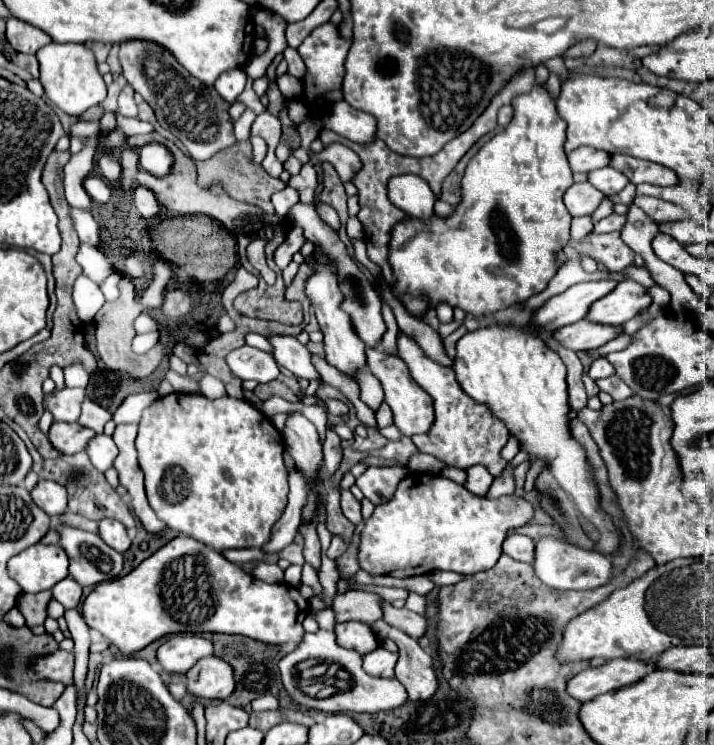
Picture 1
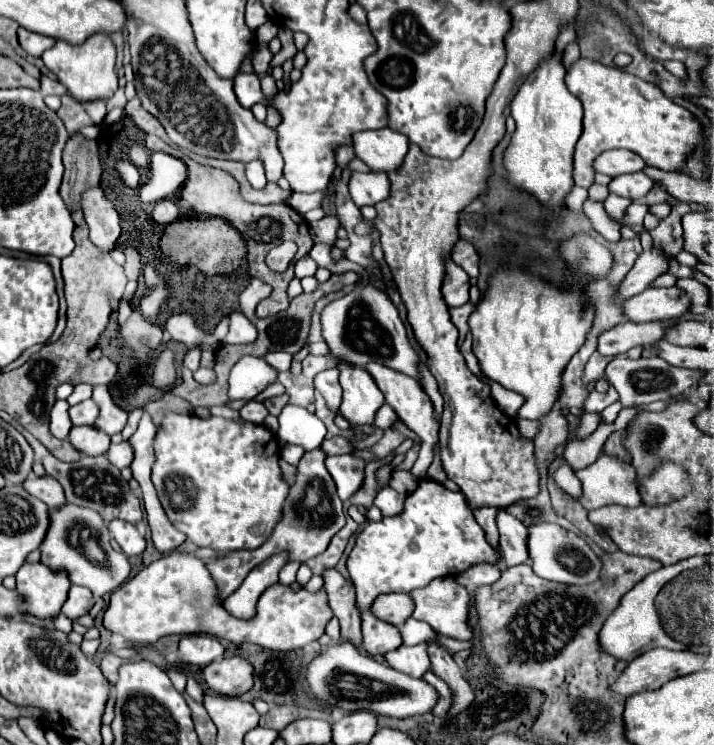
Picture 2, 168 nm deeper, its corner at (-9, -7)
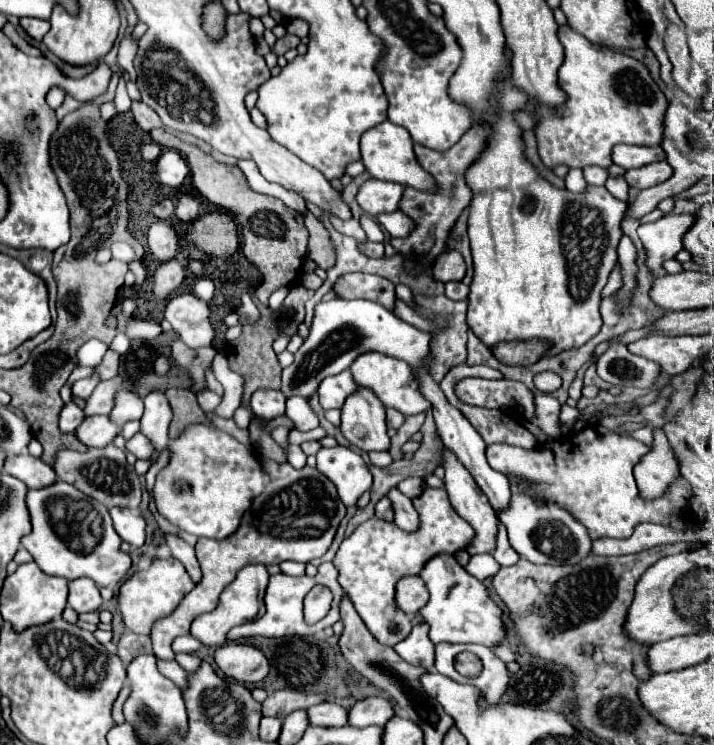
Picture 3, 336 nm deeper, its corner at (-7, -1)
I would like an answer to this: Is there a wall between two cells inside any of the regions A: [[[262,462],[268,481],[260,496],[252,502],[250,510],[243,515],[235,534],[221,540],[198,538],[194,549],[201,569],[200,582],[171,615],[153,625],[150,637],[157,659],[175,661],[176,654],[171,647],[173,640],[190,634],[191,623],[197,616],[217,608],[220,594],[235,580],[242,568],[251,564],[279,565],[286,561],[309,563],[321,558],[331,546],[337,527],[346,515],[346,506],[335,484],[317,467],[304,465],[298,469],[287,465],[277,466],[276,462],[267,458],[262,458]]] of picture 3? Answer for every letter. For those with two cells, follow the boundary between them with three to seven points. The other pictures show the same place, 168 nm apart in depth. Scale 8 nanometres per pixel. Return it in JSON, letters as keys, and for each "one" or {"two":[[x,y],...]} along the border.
{"A":"one"}

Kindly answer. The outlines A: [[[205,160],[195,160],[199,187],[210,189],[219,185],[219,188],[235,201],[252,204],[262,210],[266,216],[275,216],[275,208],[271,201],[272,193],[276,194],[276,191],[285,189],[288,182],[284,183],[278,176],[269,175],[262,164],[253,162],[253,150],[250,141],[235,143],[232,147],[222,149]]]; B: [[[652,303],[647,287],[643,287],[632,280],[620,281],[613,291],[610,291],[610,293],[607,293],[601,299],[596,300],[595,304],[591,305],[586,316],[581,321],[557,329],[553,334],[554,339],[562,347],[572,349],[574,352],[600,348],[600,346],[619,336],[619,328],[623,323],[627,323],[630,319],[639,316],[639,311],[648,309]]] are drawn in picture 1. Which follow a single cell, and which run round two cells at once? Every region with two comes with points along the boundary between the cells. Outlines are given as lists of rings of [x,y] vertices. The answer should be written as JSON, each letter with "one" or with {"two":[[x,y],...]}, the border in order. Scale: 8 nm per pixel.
{"A":"one","B":{"two":[[583,318],[592,322],[617,325],[619,327]]}}

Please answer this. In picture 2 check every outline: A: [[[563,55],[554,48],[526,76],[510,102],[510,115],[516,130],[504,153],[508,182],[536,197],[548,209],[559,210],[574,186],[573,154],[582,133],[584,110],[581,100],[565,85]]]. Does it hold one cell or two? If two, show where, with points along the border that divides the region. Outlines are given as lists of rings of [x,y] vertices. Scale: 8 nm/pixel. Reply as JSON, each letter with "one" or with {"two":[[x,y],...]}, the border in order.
{"A":"one"}

